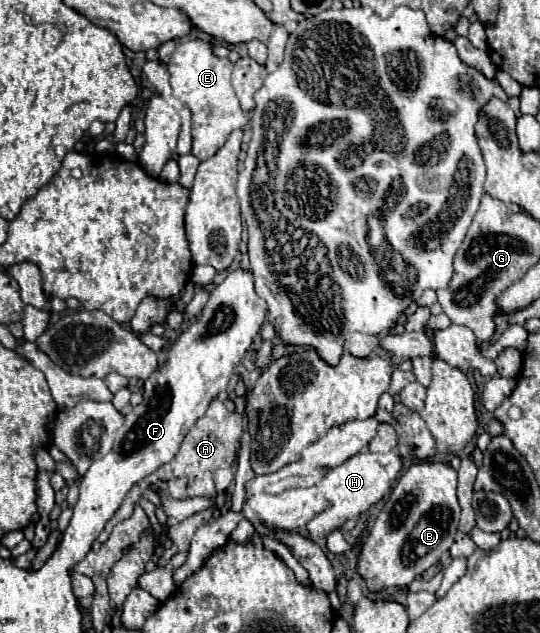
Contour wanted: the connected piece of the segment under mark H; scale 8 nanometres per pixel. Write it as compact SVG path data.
M391 451L388 453L361 452L349 458L349 462L343 462L341 466L329 470L329 474L317 484L317 488L333 506L307 524L311 538L327 536L329 532L341 528L349 518L355 518L357 514L365 514L373 504L383 500L383 496L393 488L401 469L400 456Z

